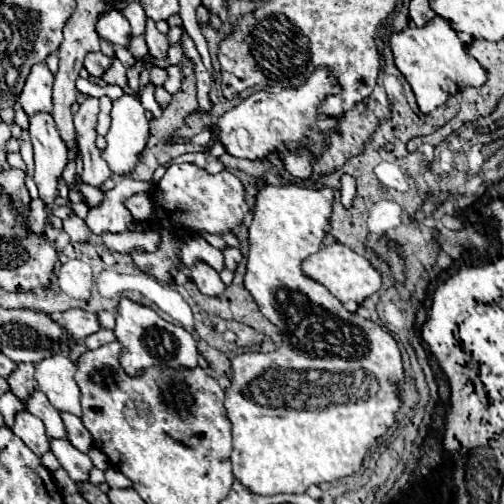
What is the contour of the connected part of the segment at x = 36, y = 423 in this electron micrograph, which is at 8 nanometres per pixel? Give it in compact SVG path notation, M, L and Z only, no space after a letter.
M21 410L15 416L15 426L13 426L15 436L19 436L39 458L49 452L49 438L45 434L43 422L35 418L31 412Z

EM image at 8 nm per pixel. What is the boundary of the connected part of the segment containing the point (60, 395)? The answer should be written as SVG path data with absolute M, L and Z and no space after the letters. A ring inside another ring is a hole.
M51 356L35 366L35 380L59 412L81 416L81 392L73 378L75 372L77 366L67 356Z

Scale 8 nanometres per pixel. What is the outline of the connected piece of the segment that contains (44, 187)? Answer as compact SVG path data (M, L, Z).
M35 114L29 118L29 136L35 152L35 174L33 180L39 188L39 198L45 202L47 222L61 230L61 218L53 214L55 198L59 196L59 180L67 166L67 148L55 128L51 114Z

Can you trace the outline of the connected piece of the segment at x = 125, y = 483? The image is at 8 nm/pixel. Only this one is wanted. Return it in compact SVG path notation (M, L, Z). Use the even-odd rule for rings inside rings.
M107 468L105 470L105 482L111 488L131 488L131 480L123 472L119 472L115 468Z

